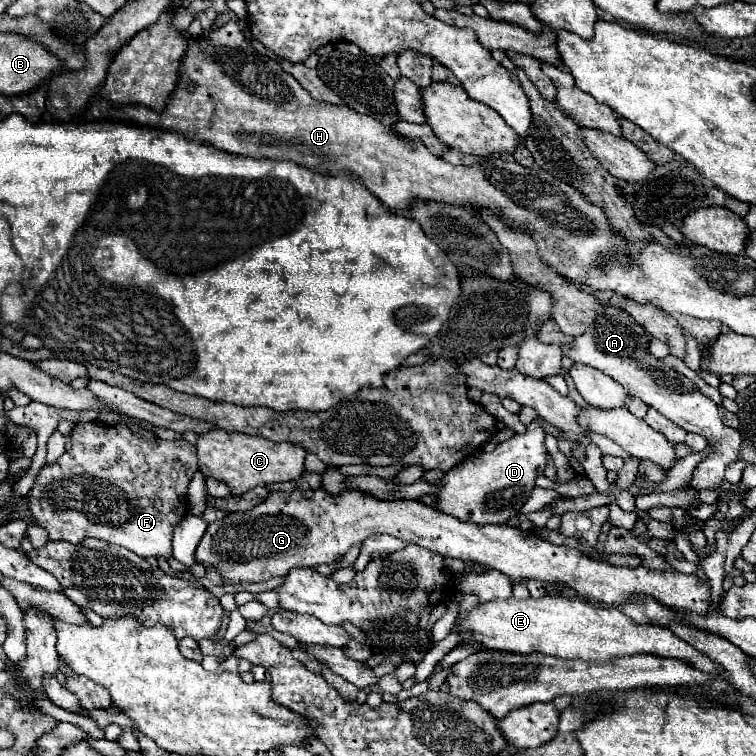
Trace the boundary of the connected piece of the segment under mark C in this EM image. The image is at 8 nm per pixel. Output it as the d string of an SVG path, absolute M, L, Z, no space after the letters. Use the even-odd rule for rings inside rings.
M212 430L208 432L208 436L200 434L196 450L202 474L228 484L232 494L236 496L242 496L254 486L296 480L304 472L304 458L306 458L306 450L300 444L290 444L290 442L276 444L262 436L256 438L242 432L226 432L226 430Z

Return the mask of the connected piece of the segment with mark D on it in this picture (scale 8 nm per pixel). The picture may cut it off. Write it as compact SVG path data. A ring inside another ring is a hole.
M538 420L526 426L524 434L500 442L492 452L464 460L448 470L442 478L442 490L438 490L438 510L458 520L476 524L504 524L510 516L518 514L536 486L536 478L544 474L548 452L544 446L544 428Z

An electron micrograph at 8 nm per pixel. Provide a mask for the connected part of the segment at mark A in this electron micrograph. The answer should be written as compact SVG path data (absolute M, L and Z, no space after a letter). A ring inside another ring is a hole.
M606 306L604 312L598 316L598 320L590 324L586 334L574 338L572 346L562 346L562 352L574 362L598 368L600 372L604 372L606 376L622 384L626 392L640 398L646 406L656 408L660 414L676 422L686 432L696 432L704 436L714 450L694 470L694 478L690 486L694 490L718 490L720 488L720 484L724 482L724 468L740 460L740 440L742 440L740 432L722 424L718 416L718 406L708 396L704 396L694 386L692 380L670 370L658 358L648 354L648 336L646 336L644 326L632 320L632 316L626 314L622 308Z

